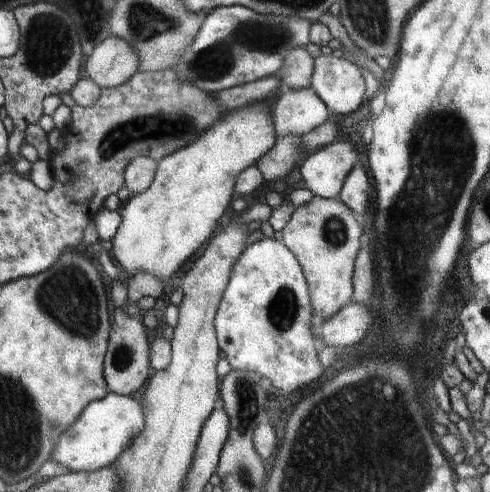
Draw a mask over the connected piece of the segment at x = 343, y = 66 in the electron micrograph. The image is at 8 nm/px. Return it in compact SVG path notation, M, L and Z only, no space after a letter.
M321 55L313 60L310 87L329 112L352 114L364 98L364 76L352 61Z

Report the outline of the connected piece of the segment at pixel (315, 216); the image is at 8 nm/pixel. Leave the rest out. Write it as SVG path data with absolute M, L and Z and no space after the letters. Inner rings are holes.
M314 196L310 202L296 208L282 232L282 242L306 268L305 280L310 280L310 295L314 296L313 312L320 320L332 319L352 298L352 270L360 251L362 230L348 206L337 199Z

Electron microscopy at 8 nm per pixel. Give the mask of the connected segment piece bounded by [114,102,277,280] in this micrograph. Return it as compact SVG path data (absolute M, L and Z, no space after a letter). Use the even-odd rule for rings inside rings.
M258 102L230 111L193 144L165 157L160 162L153 188L140 195L132 195L123 209L124 221L120 233L114 239L114 250L118 260L126 266L125 271L136 274L148 270L158 274L161 280L176 278L176 272L204 246L204 242L211 241L216 236L232 214L236 176L246 168L254 167L274 147L276 138L273 115L264 102Z

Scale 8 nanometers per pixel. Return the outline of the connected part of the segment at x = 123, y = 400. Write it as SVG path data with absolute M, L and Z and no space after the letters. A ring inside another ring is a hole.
M112 392L106 399L91 403L82 417L63 434L52 460L74 473L102 471L118 463L146 426L145 409L141 402L132 396Z

